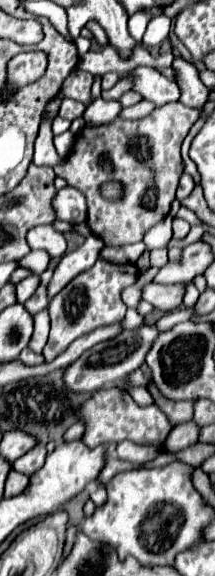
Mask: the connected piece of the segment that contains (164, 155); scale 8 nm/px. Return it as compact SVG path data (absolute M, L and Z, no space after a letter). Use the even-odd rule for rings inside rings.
M174 101L170 105L156 107L144 119L116 119L110 125L82 129L76 135L72 153L64 165L54 167L54 173L84 193L88 201L86 223L94 235L104 237L106 245L138 243L152 225L168 215L178 179L184 171L180 145L198 117L198 109L190 109L180 101ZM110 179L120 179L126 185L122 201L108 201L100 195L100 185Z

